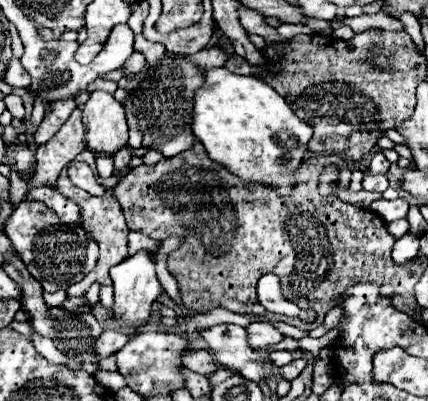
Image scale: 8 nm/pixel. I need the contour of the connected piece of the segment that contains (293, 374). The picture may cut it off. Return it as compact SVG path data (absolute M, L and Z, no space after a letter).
M302 357L302 359L298 359L298 361L294 361L294 363L288 363L288 365L284 365L284 367L280 367L278 369L278 375L282 377L282 379L286 379L286 381L292 381L292 379L296 379L298 375L300 375L300 371L306 367L306 357Z

